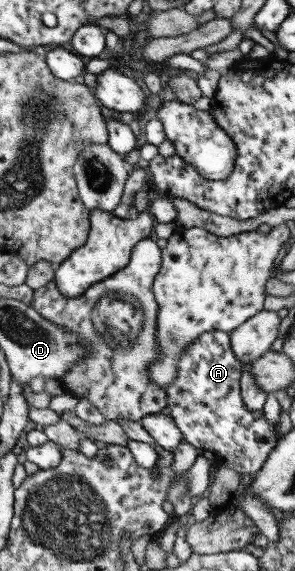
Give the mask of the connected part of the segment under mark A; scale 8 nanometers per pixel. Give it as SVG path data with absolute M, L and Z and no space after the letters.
M209 330L199 334L191 344L185 346L183 354L177 356L177 376L165 390L165 402L169 407L169 417L179 429L184 440L191 444L198 456L205 457L211 468L227 467L240 475L257 472L269 451L277 442L275 428L268 424L262 410L247 410L240 394L241 366L239 360L233 356L229 346L228 333Z

